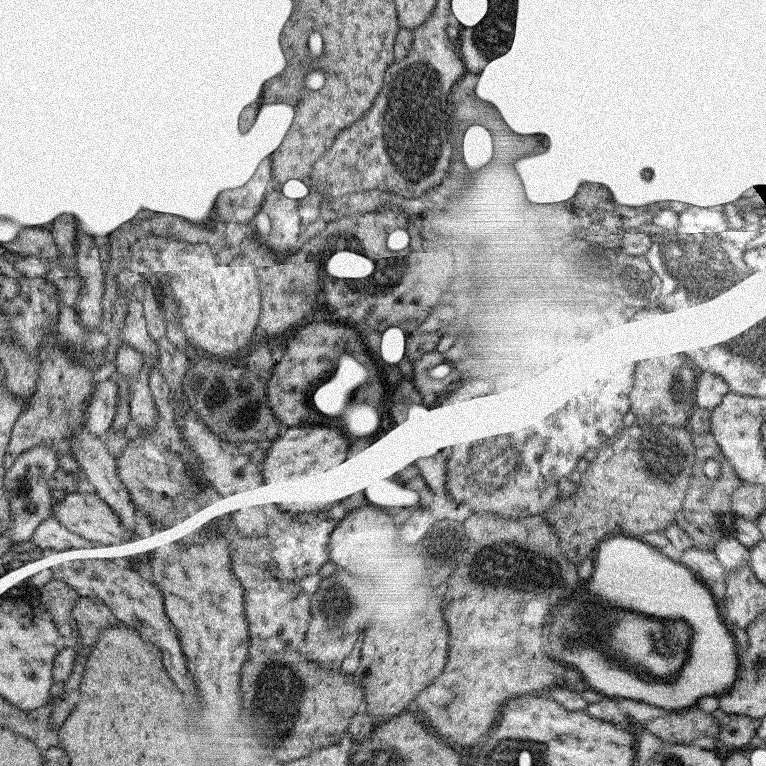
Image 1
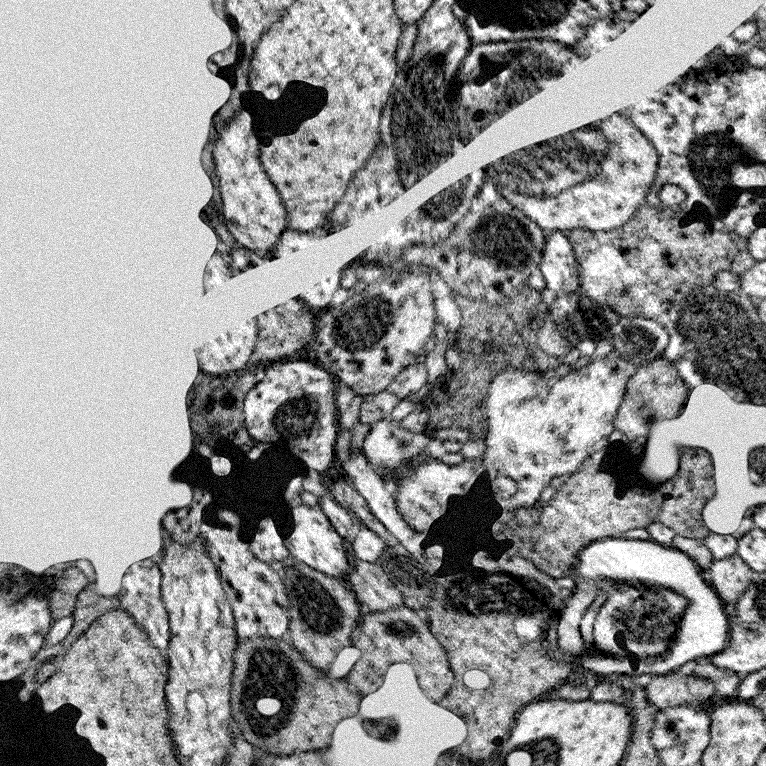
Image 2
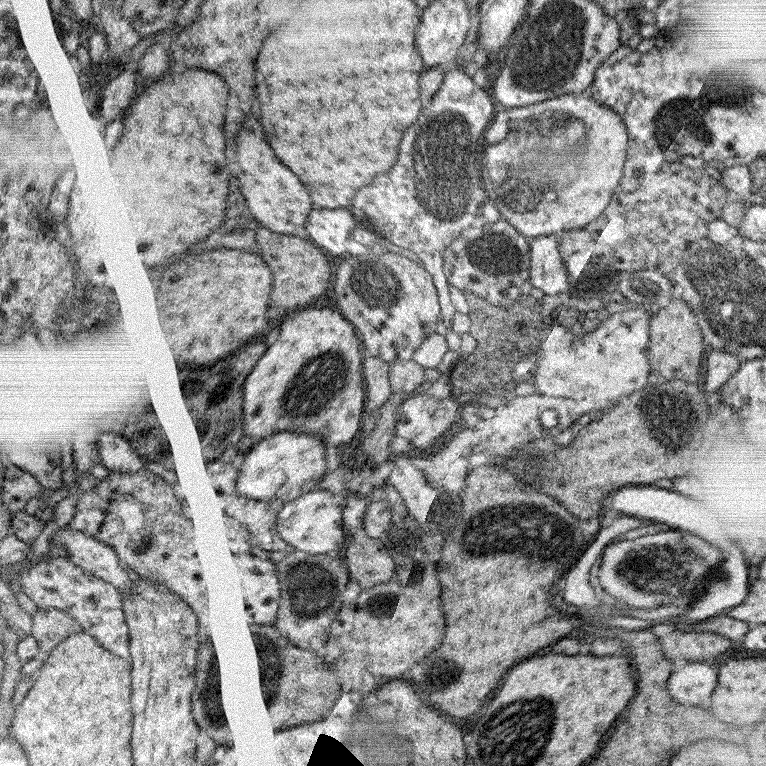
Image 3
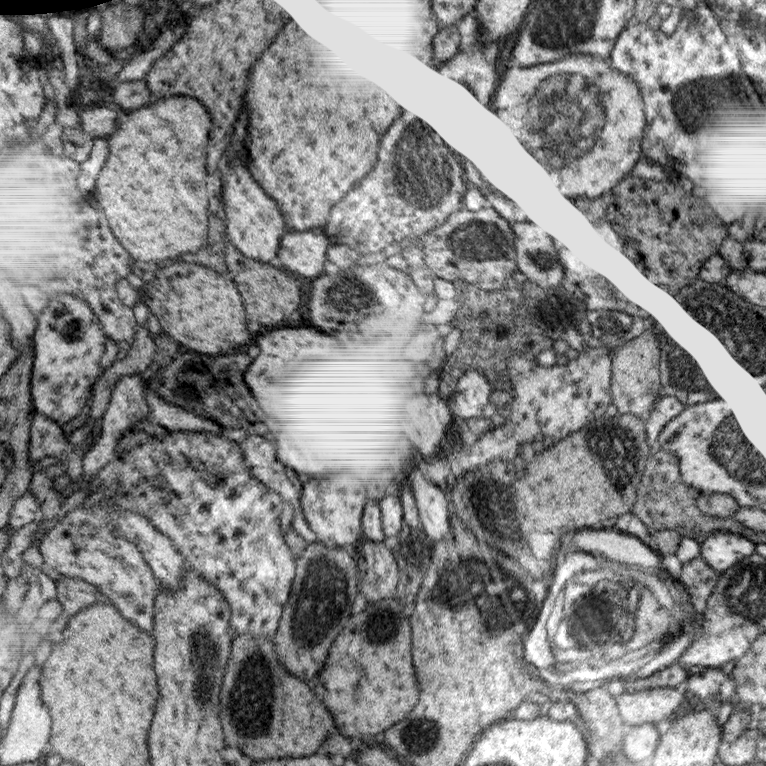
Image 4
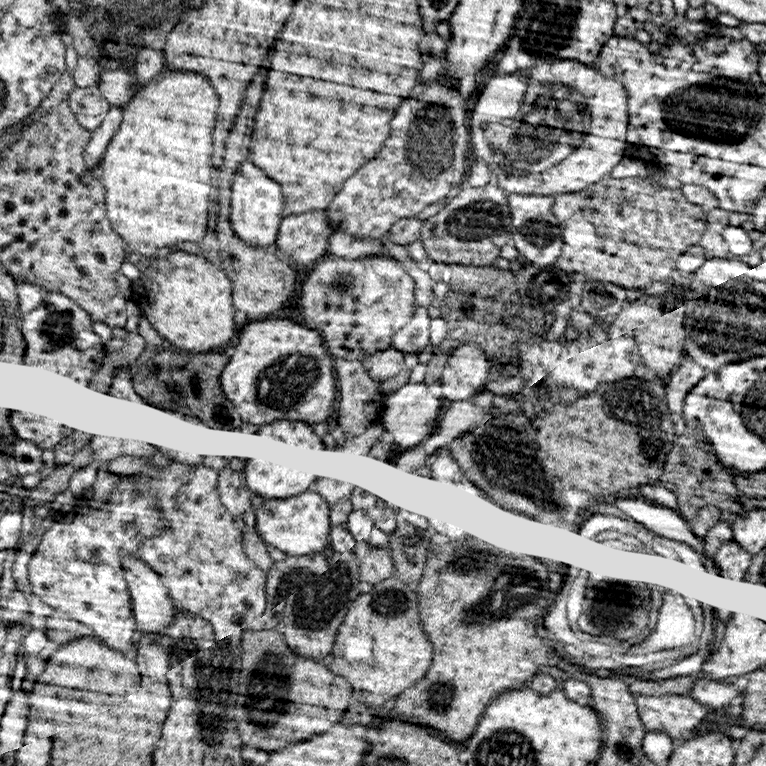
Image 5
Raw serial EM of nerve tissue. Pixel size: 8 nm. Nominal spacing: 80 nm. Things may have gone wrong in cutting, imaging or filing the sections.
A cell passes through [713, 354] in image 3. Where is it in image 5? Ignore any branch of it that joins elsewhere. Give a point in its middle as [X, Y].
[678, 387]

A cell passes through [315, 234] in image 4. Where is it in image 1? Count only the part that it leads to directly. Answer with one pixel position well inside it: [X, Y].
[279, 223]

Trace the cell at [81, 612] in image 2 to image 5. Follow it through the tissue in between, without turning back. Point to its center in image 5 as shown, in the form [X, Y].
[63, 629]

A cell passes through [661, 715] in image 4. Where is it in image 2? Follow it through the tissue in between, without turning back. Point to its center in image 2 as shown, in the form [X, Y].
[672, 690]

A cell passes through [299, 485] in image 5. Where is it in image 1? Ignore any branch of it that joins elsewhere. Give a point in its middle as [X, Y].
[302, 461]

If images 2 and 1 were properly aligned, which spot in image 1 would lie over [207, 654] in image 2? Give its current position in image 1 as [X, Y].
[220, 678]

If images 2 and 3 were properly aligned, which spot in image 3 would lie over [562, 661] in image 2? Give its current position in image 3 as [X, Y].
[568, 610]

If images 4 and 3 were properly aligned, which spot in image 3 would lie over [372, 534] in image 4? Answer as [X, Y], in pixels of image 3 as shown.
[354, 537]

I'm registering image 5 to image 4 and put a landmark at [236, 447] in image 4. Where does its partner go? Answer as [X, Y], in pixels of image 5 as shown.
[203, 472]

